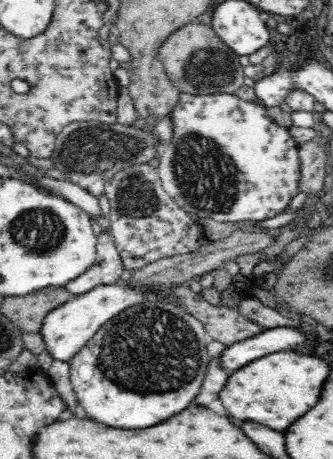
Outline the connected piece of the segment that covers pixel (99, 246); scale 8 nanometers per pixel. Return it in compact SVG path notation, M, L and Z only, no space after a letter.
M110 228L103 229L96 243L96 262L85 273L66 284L66 290L72 295L87 293L97 285L111 285L120 277L126 267L120 258Z

